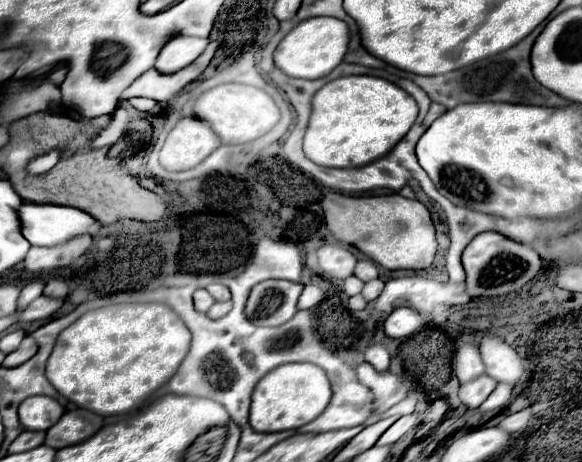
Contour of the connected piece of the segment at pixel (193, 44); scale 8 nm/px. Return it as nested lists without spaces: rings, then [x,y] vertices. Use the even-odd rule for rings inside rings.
[[[176,34],[162,46],[154,66],[164,74],[172,74],[174,70],[182,70],[182,66],[194,62],[194,58],[198,58],[198,54],[202,54],[206,46],[208,46],[206,38]]]

